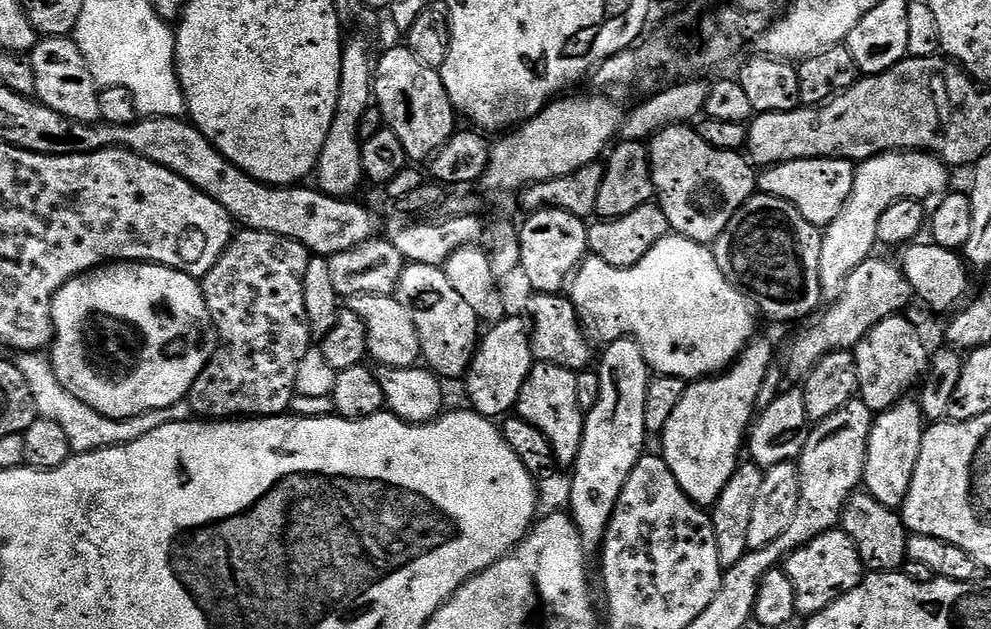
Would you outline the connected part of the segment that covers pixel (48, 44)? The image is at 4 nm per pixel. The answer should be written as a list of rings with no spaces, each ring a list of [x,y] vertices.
[[[66,36],[43,37],[32,49],[30,59],[34,70],[35,99],[74,122],[94,124],[100,120],[98,83],[90,74],[90,66],[86,66],[86,58],[82,58],[75,39]]]

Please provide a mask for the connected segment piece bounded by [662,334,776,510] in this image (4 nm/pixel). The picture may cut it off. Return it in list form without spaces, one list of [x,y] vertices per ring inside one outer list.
[[[753,336],[739,360],[727,370],[689,383],[682,394],[682,402],[678,402],[674,414],[670,414],[670,422],[666,422],[662,433],[666,466],[670,466],[684,493],[705,510],[711,509],[722,490],[726,490],[726,482],[736,473],[746,433],[758,408],[756,399],[764,379],[774,368],[772,355],[775,352],[770,337]]]

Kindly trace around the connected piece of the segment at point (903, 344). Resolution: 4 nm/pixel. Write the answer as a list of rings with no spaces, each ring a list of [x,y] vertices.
[[[907,315],[888,316],[878,322],[860,339],[855,346],[854,355],[858,366],[858,398],[870,406],[874,414],[885,412],[898,400],[903,400],[908,392],[923,381],[928,371],[930,348],[924,345],[920,332],[907,320]]]

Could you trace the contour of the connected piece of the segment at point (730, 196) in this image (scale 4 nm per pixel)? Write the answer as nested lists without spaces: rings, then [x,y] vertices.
[[[673,124],[656,133],[656,135],[651,137],[650,140],[650,159],[652,162],[652,187],[654,189],[654,196],[658,201],[658,206],[666,214],[669,229],[671,229],[675,235],[684,236],[686,239],[693,240],[699,244],[711,245],[715,242],[722,234],[722,230],[726,230],[726,226],[731,222],[731,220],[736,219],[740,209],[744,207],[745,202],[752,199],[752,197],[757,195],[758,192],[758,172],[750,163],[747,155],[741,154],[740,152],[718,150],[714,146],[710,146],[701,138],[699,131],[692,126]]]

